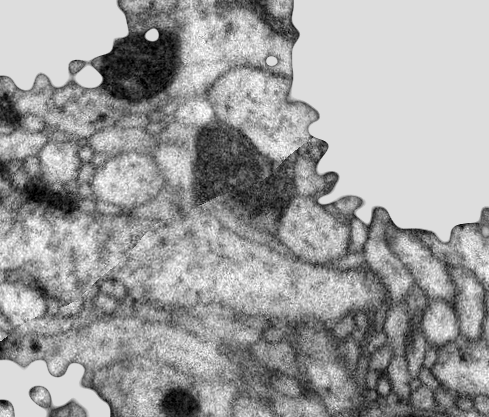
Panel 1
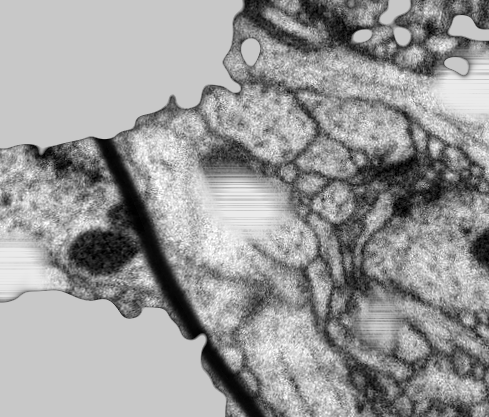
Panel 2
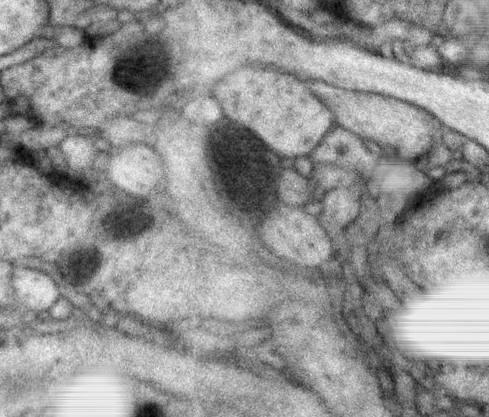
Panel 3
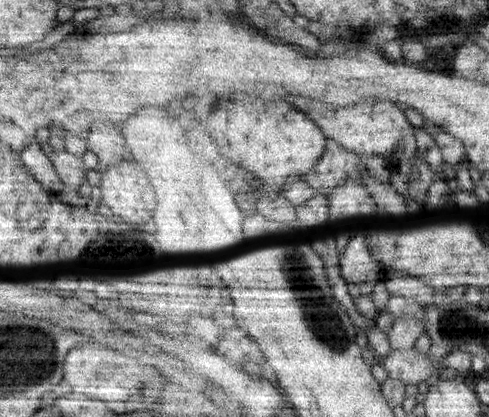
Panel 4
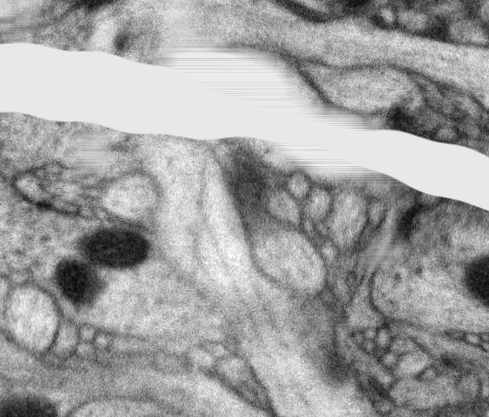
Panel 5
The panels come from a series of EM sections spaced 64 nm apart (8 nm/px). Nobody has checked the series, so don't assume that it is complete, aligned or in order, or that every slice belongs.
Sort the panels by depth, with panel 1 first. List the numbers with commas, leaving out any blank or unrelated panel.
1, 3, 2, 5, 4

